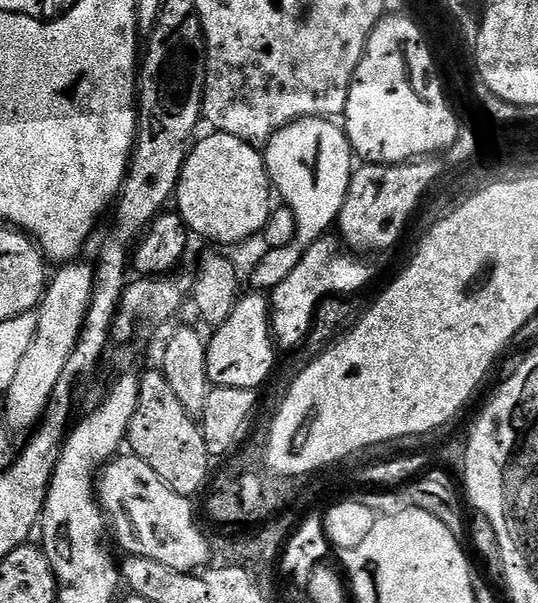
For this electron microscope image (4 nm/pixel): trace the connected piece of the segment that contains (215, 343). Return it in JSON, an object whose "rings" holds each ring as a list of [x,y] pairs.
{"rings":[[[252,290],[237,299],[234,310],[226,322],[222,322],[207,341],[206,370],[208,381],[217,388],[238,386],[259,389],[259,384],[268,380],[272,367],[276,364],[278,349],[272,338],[270,323],[270,300],[267,295]]]}

